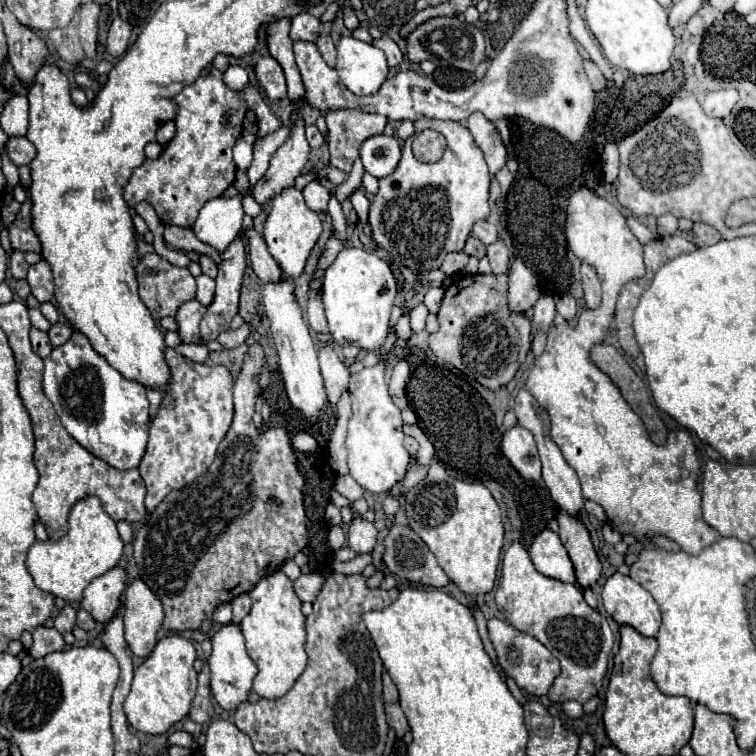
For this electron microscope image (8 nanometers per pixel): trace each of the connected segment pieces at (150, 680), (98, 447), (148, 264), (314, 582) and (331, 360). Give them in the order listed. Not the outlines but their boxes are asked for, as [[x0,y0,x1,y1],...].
[[124,635,198,735],[44,331,150,469],[136,253,196,321],[294,571,324,601],[318,349,348,415]]

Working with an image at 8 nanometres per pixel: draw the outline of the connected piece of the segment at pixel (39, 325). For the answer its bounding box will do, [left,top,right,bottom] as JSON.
[30,309,50,331]

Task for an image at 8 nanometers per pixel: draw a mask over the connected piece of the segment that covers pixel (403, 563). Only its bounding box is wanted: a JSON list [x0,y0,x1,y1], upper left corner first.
[384,525,448,587]

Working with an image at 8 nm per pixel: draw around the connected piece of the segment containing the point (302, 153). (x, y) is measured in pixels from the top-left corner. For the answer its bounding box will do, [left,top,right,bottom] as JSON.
[252,111,310,205]

